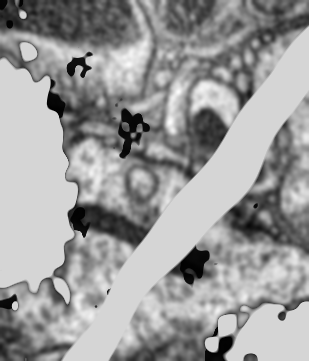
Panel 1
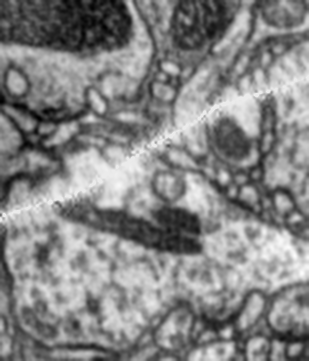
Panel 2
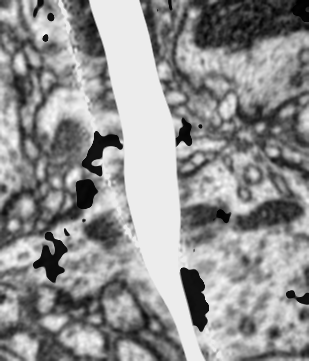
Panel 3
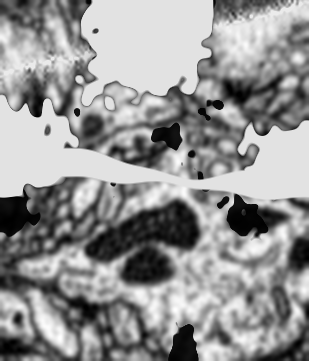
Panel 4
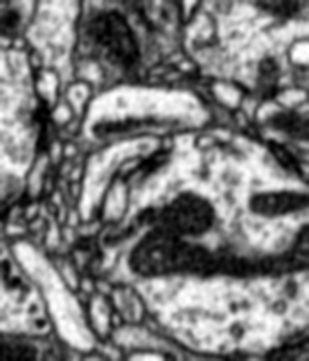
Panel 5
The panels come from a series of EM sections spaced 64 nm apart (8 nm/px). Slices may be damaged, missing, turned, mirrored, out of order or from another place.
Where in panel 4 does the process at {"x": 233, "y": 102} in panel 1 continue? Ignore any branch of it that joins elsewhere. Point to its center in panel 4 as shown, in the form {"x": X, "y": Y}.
{"x": 92, "y": 113}

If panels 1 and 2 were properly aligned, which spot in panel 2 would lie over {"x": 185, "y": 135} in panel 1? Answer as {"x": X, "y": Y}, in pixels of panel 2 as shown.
{"x": 205, "y": 147}

